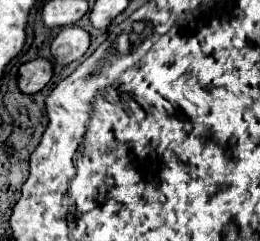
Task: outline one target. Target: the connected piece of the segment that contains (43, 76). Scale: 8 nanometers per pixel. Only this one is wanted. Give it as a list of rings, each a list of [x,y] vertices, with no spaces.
[[[34,59],[20,67],[18,87],[22,93],[38,93],[42,91],[54,75],[54,65],[48,59]]]

